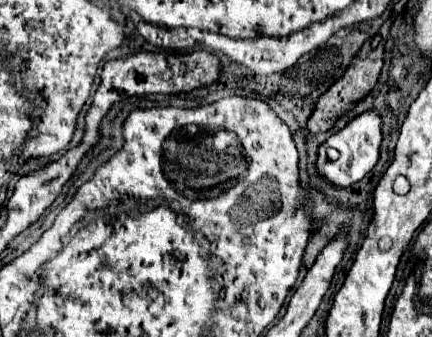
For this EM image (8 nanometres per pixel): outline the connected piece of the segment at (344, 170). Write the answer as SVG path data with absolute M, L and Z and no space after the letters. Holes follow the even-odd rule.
M368 109L360 115L356 115L352 121L348 121L346 127L342 127L338 133L328 137L320 149L318 149L318 161L316 169L320 175L324 175L328 181L332 181L338 187L348 187L356 181L360 181L366 173L372 171L372 167L378 163L380 157L380 145L382 145L382 117L376 109ZM334 147L340 151L340 159L330 161L326 155L326 149Z

